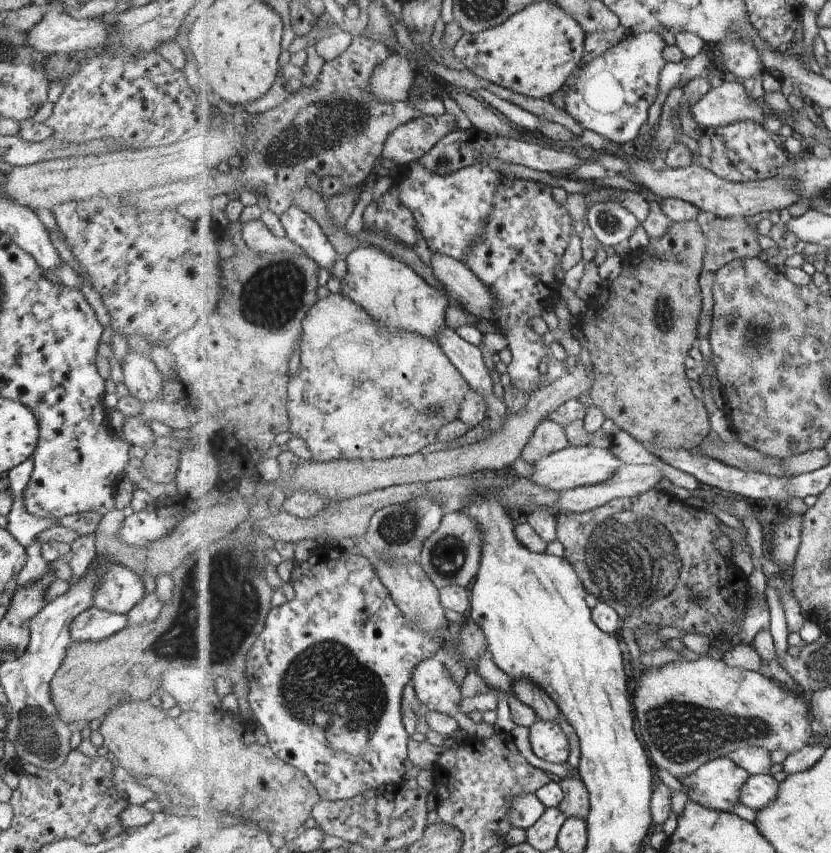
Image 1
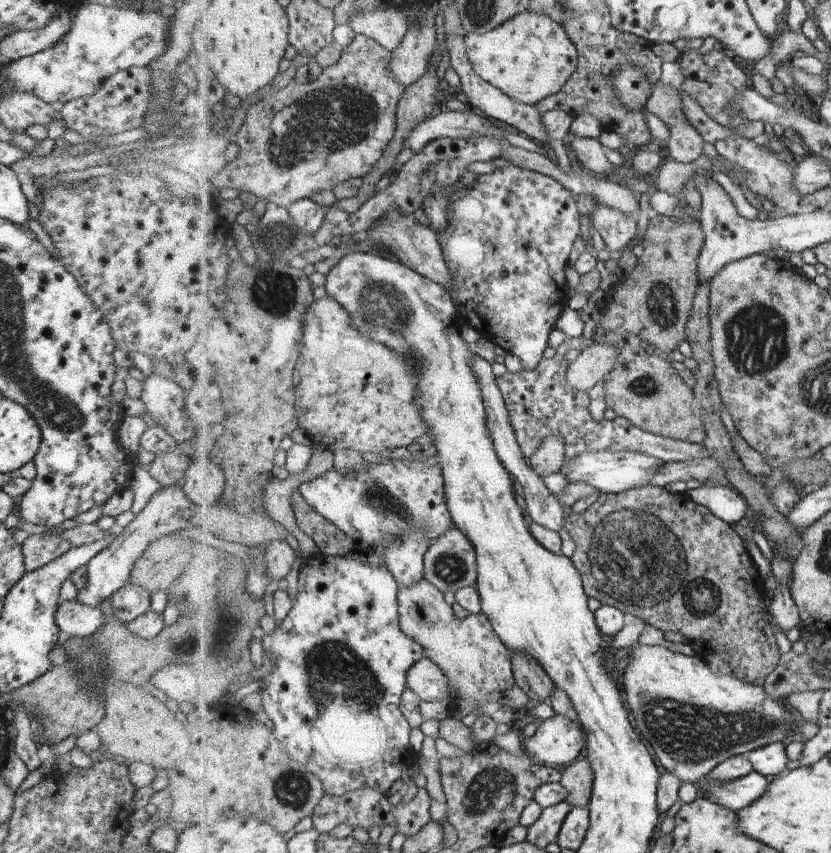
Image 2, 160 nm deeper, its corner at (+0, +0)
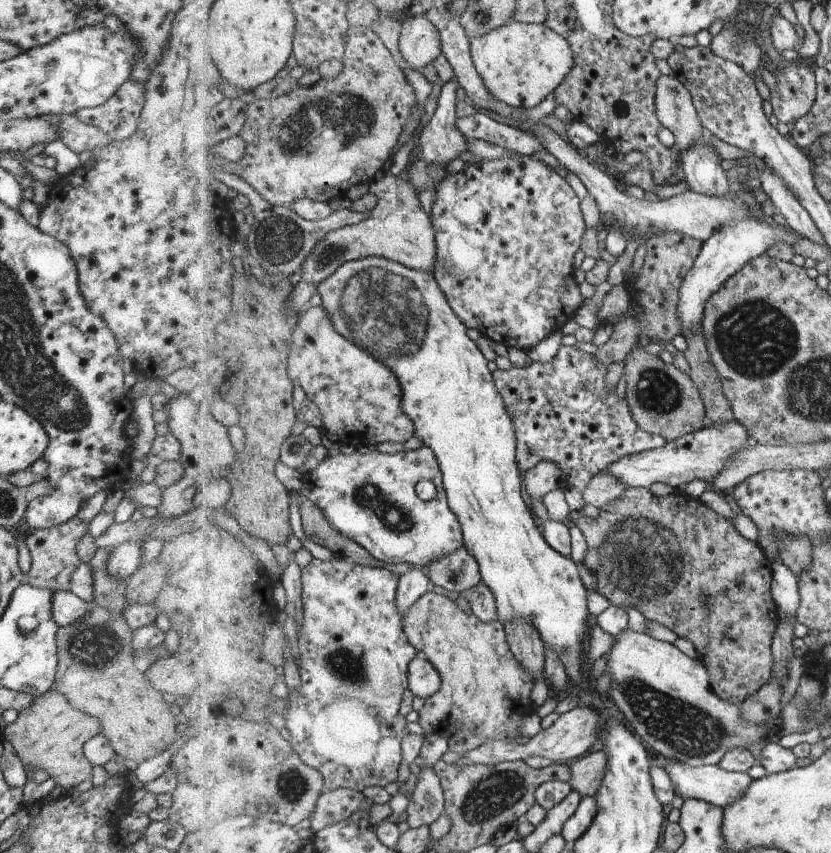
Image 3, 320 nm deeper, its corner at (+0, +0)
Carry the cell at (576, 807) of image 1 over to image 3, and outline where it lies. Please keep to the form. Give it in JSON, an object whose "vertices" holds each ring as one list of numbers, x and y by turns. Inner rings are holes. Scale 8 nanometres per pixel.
{"vertices":[[605,748,591,752,575,761,571,766,571,786,584,798,595,797,602,787,608,767,608,752]]}

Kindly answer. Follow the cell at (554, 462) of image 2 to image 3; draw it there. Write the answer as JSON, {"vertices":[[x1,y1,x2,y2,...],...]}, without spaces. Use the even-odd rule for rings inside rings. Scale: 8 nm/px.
{"vertices":[[543,461,524,474,526,492,543,503,546,494,562,488,561,469,553,461]]}

